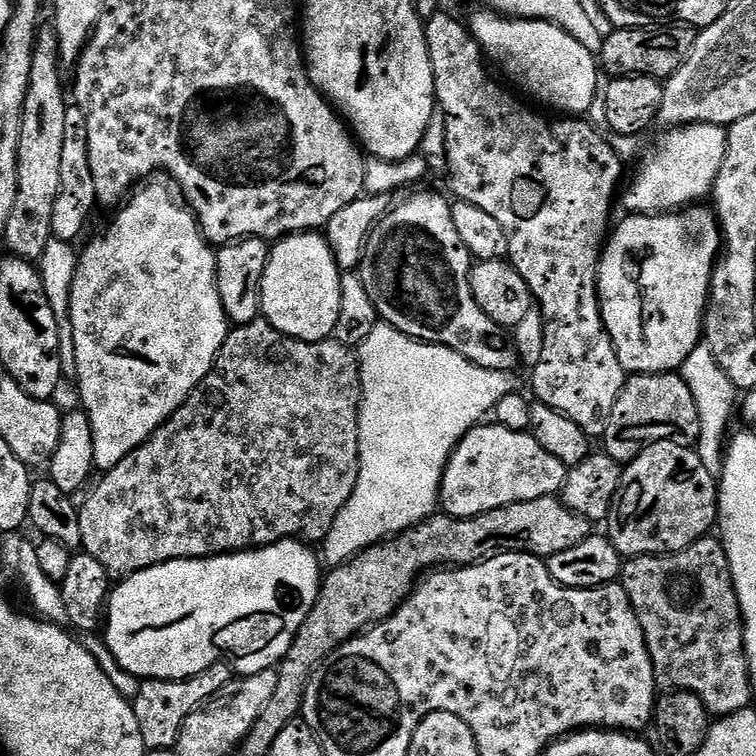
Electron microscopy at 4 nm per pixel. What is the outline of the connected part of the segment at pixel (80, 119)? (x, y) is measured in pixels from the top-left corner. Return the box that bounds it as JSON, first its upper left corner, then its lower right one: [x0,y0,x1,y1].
[53,106,98,242]

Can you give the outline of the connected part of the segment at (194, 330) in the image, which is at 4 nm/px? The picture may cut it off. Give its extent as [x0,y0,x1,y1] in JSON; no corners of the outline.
[70,184,230,473]

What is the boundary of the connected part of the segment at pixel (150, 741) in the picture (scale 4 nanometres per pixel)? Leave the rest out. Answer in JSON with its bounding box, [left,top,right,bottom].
[132,663,234,750]

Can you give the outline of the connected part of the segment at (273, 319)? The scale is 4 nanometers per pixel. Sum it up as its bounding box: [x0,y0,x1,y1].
[260,230,342,342]

